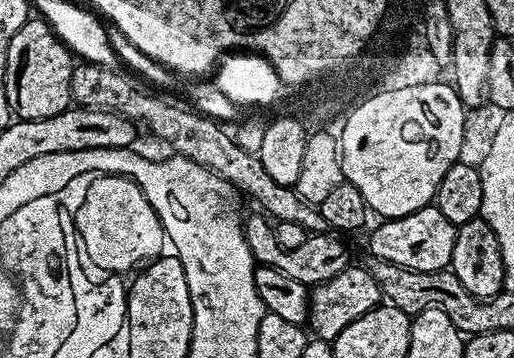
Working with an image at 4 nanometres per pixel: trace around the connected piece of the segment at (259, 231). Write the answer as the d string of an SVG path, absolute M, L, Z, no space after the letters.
M261 212L258 213L252 214L250 218L247 216L244 221L246 242L258 265L267 265L276 271L284 271L284 275L296 279L296 283L313 287L332 279L332 275L340 275L340 271L344 271L347 265L351 264L352 257L346 250L346 245L342 242L345 240L341 236L331 235L329 232L315 233L307 236L302 246L285 249L280 247L280 243L276 243L274 225Z

